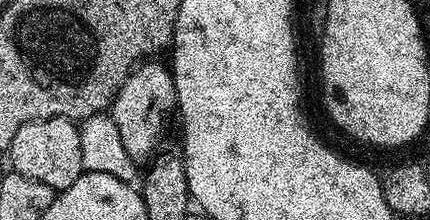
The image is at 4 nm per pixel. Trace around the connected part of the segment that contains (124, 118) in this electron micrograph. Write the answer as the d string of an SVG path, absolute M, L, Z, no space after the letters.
M145 60L128 75L122 88L116 94L110 107L110 117L118 128L118 136L122 136L122 144L126 144L126 152L137 164L144 164L157 153L160 141L168 130L168 117L177 113L176 89L172 79L172 71L160 60Z

